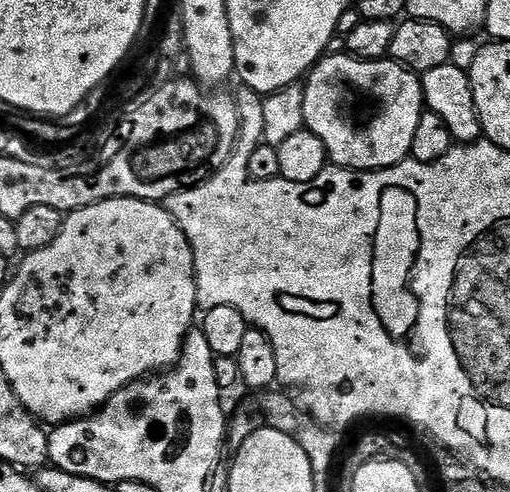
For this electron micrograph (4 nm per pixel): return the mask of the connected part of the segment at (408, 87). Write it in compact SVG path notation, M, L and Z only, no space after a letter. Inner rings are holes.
M340 51L332 57L326 55L309 70L304 82L305 98L303 99L303 115L305 128L310 129L319 139L323 139L323 147L329 153L329 161L334 166L358 171L376 171L390 169L406 160L411 151L411 143L415 140L415 130L419 128L419 119L426 112L425 96L421 90L421 78L406 65L392 59L379 61L379 85L383 85L391 75L393 93L387 95L387 111L381 121L377 121L371 129L355 129L355 113L359 105L359 89L365 91L369 83L369 61L362 61L348 52ZM361 83L361 85L359 85ZM411 91L411 95L409 95ZM405 123L405 145L399 129Z

